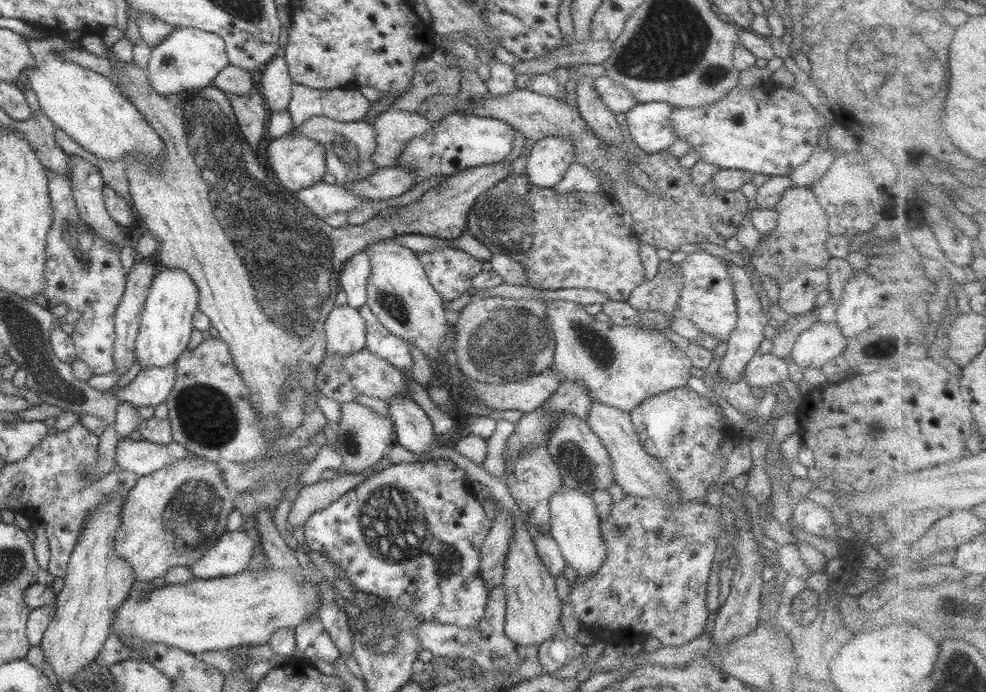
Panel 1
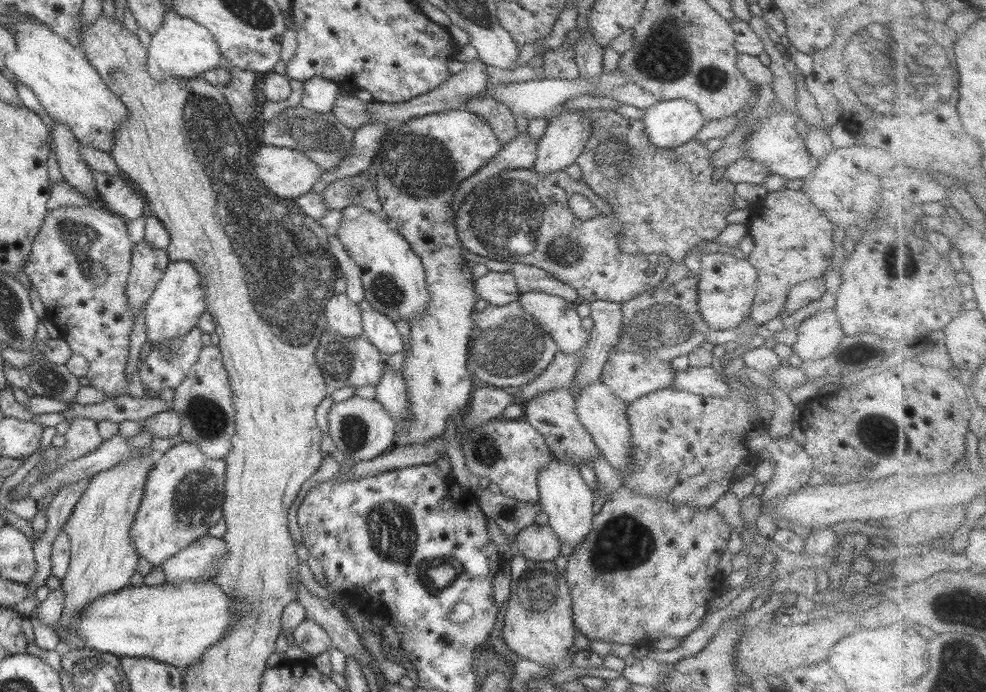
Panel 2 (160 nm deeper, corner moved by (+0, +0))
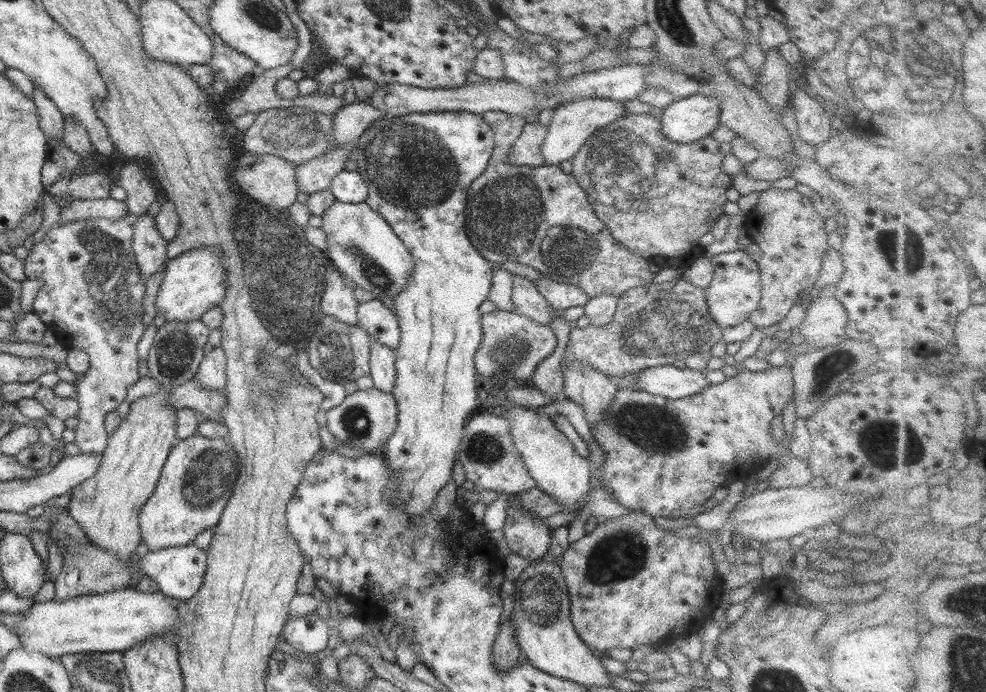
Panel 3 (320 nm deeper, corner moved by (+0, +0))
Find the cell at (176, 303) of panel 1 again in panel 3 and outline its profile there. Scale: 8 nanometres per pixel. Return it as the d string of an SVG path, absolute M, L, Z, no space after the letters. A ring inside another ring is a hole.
M216 247L187 250L170 259L157 294L156 310L172 322L195 321L211 308L218 307L228 290L227 272L221 264L221 252Z

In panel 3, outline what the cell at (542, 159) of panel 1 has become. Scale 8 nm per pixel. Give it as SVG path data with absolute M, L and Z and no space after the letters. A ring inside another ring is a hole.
M578 97L574 100L565 100L554 109L554 115L547 127L547 135L540 145L540 153L544 155L546 165L559 165L560 162L571 159L589 134L594 134L601 126L606 126L613 119L626 114L623 101L610 100L609 98Z

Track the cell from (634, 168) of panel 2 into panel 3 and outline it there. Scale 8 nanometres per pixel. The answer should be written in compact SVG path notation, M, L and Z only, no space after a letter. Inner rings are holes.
M626 113L621 114L620 118L613 119L606 126L601 126L594 134L589 134L587 141L584 142L584 146L581 146L580 150L577 150L576 154L573 154L571 161L574 168L573 175L577 178L577 183L585 190L594 213L608 227L612 236L634 254L640 255L649 262L653 261L663 269L666 267L687 268L698 256L704 256L705 247L700 245L700 238L711 231L716 220L720 218L720 215L726 213L724 208L728 205L726 190L731 187L731 181L730 175L722 172L722 160L724 160L724 156L725 154L720 151L720 143L711 136L688 144L673 143L661 132L660 117L654 117L649 113Z

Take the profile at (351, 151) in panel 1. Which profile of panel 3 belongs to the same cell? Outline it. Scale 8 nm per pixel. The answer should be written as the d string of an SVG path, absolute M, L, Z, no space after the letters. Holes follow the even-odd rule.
M273 108L256 115L251 127L246 129L242 138L242 150L252 154L274 154L286 158L294 165L305 163L323 155L329 145L331 117L314 112L309 108Z

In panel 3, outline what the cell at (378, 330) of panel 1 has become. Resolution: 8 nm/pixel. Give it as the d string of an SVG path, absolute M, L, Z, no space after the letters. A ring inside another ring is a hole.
M380 299L359 303L358 325L365 328L372 339L396 350L401 335L395 311L387 308Z

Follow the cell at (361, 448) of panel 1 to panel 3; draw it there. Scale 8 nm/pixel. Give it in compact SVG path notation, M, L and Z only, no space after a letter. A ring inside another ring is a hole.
M377 388L368 390L356 389L356 392L347 395L339 406L326 411L326 426L334 435L337 443L344 442L344 446L360 448L368 454L377 454L377 448L388 442L394 435L398 425L398 403L392 393L385 393Z

